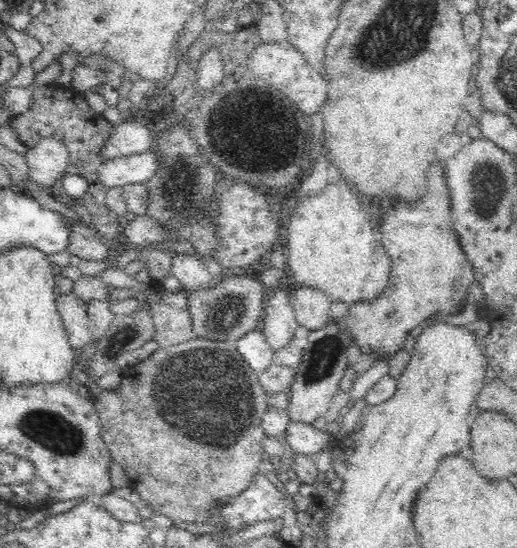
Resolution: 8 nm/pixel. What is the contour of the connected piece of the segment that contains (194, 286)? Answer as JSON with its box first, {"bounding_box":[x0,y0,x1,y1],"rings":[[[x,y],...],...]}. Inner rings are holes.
{"bounding_box":[171,252,216,292],"rings":[[[178,252],[171,260],[171,275],[179,280],[183,290],[200,292],[215,284],[216,280],[200,259]]]}

